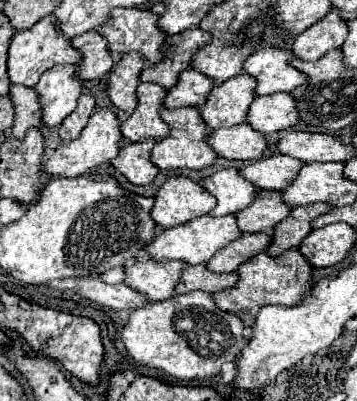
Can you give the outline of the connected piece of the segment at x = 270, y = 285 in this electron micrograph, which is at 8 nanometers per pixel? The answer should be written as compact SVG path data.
M286 250L280 256L272 258L268 254L256 254L254 258L246 260L236 270L238 282L232 288L226 288L222 292L214 294L214 302L224 312L242 312L242 310L258 310L266 304L282 304L282 306L294 306L298 304L304 294L312 288L310 276L312 266L304 260L304 256L298 250Z

